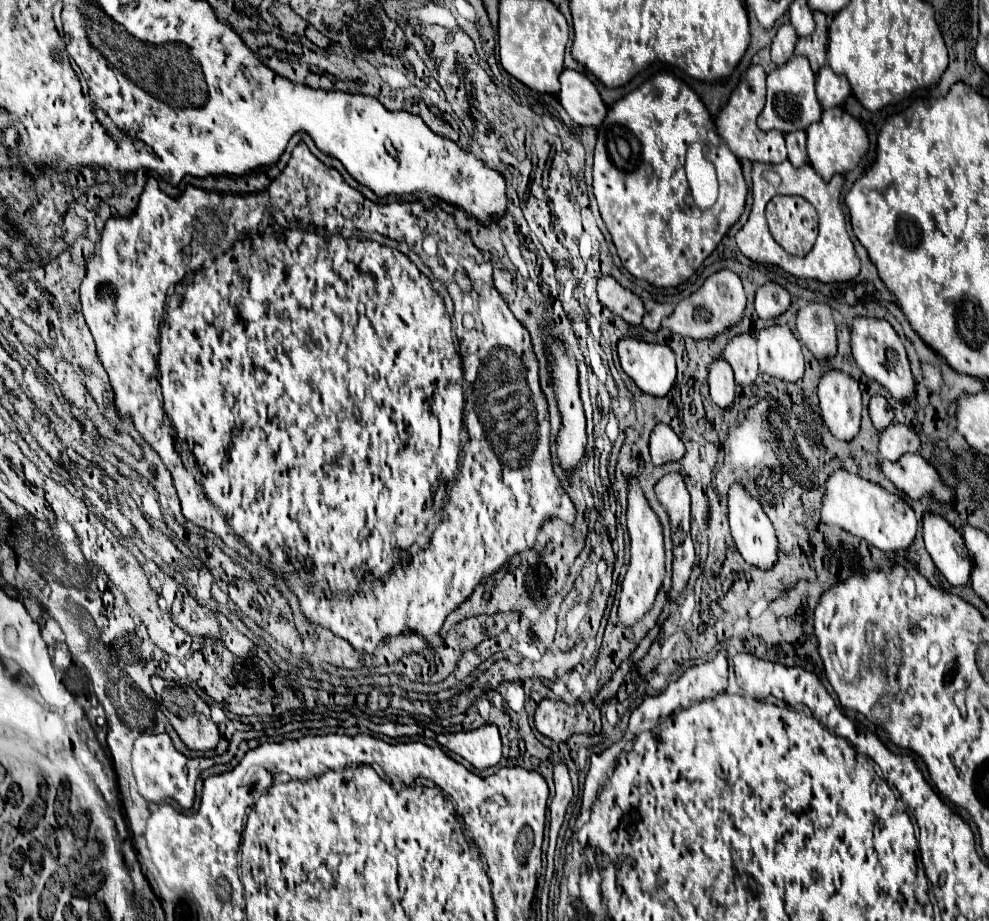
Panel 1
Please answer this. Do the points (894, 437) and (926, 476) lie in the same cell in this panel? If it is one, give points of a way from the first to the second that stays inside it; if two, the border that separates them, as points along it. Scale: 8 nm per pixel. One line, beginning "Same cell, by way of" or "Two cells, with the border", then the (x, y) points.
Two cells, with the border (882, 461), (897, 462), (902, 456), (905, 456), (906, 454), (919, 452)

